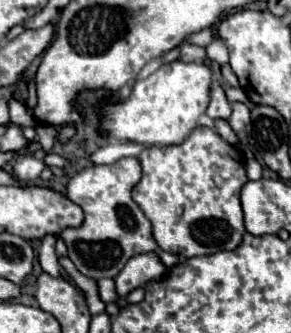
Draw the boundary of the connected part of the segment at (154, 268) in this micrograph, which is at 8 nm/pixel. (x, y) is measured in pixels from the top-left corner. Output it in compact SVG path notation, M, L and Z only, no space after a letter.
M140 254L136 258L130 258L124 270L114 278L116 292L120 298L126 298L132 290L144 286L152 278L160 278L164 274L166 266L158 260L158 256L152 254Z

